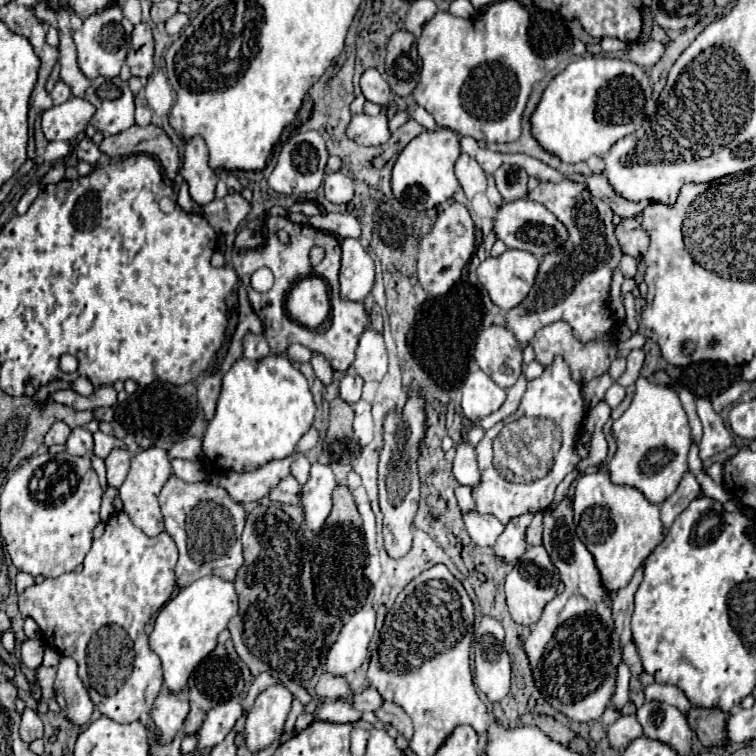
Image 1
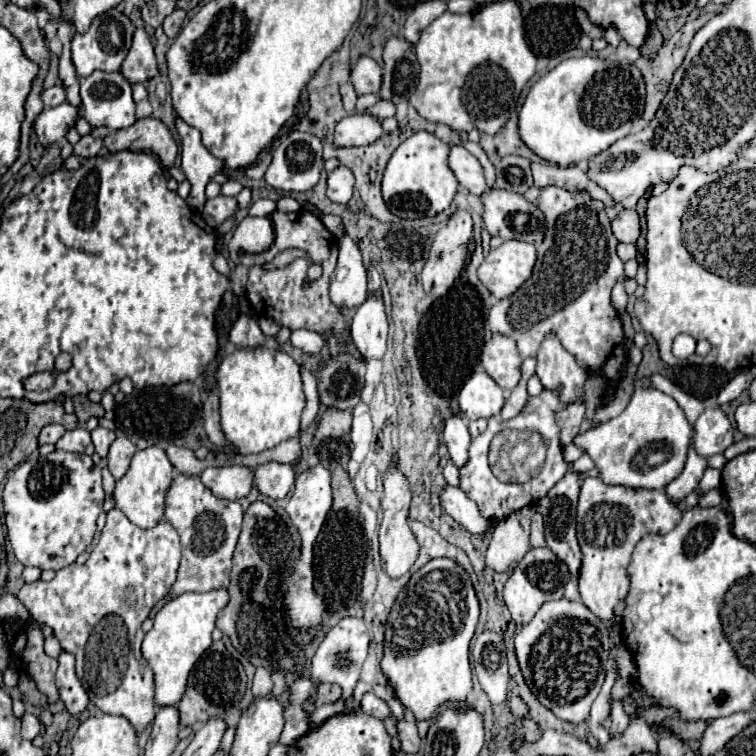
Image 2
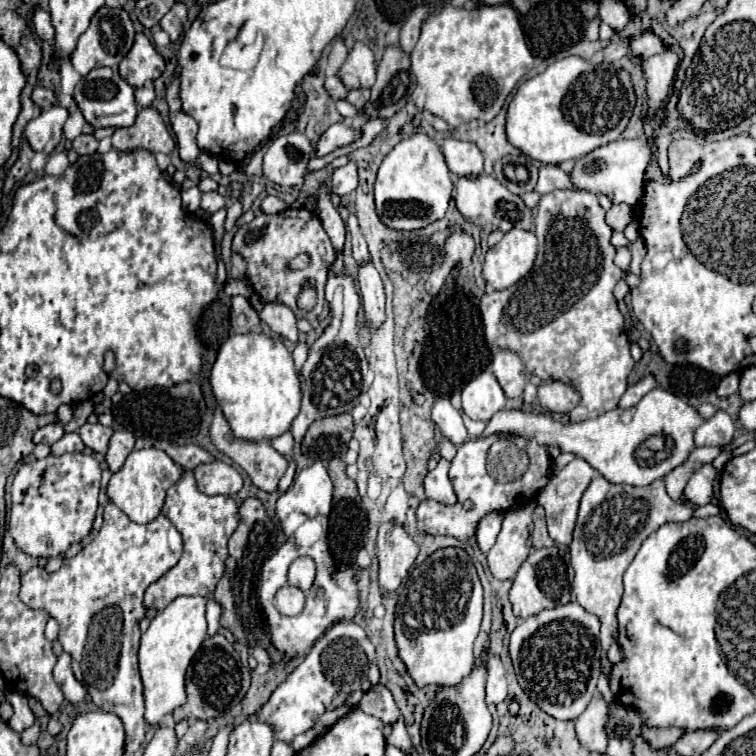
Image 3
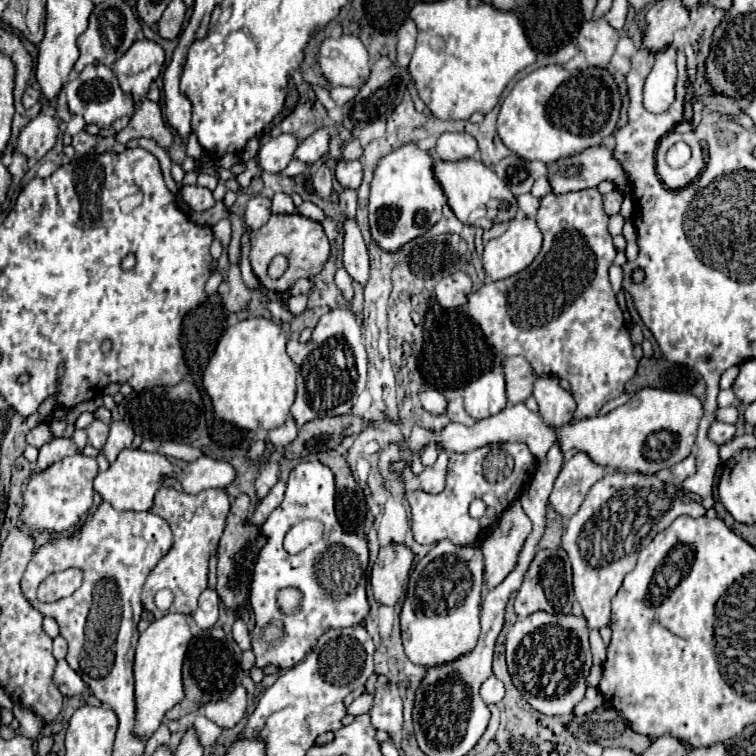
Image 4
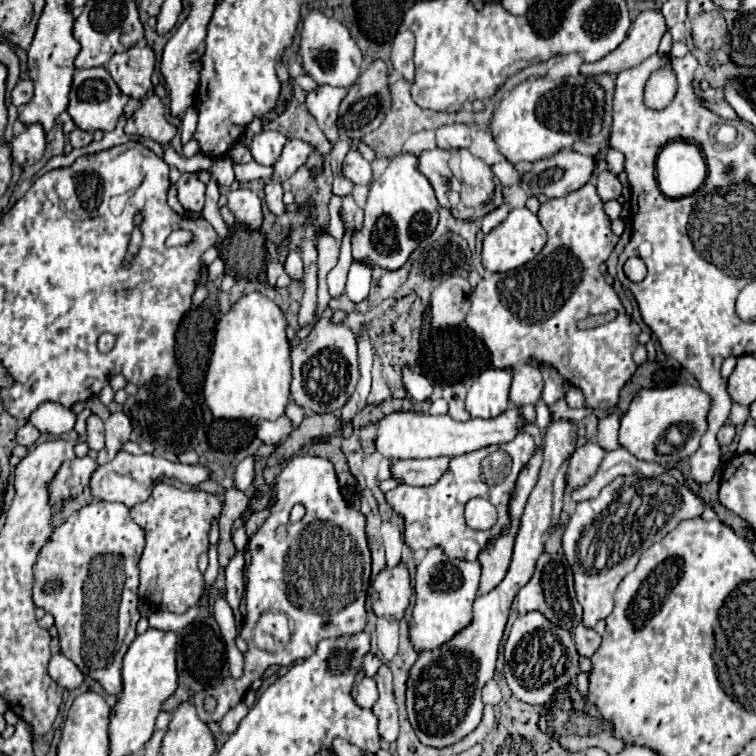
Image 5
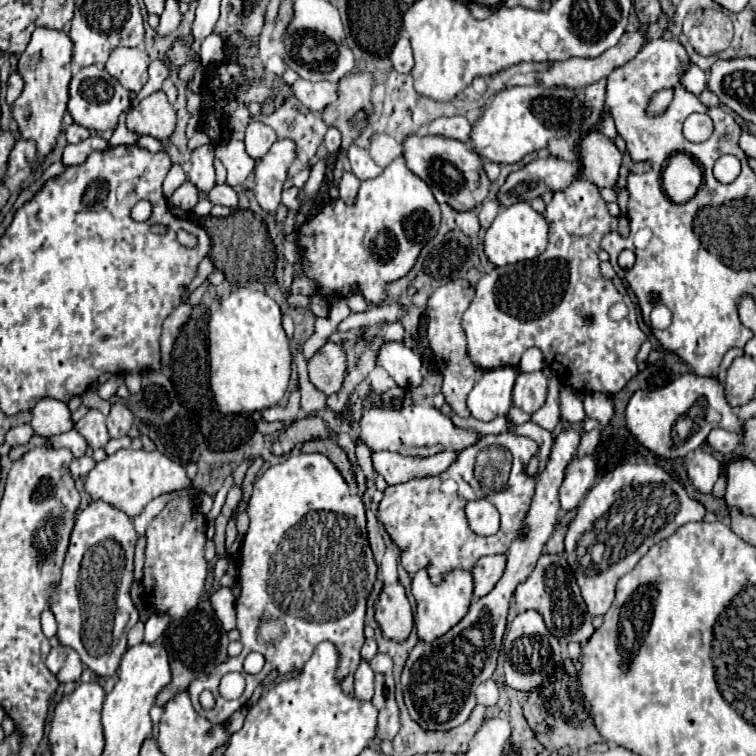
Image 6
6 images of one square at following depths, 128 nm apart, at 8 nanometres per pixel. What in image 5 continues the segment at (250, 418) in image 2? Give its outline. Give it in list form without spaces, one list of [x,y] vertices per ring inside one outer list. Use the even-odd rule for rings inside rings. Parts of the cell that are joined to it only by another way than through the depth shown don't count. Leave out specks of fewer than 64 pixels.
[[[262,292],[244,294],[216,324],[214,350],[208,364],[208,374],[204,382],[204,398],[214,418],[228,420],[276,420],[284,414],[284,408],[290,400],[290,342],[286,338],[286,320],[282,310],[274,300],[264,296]]]

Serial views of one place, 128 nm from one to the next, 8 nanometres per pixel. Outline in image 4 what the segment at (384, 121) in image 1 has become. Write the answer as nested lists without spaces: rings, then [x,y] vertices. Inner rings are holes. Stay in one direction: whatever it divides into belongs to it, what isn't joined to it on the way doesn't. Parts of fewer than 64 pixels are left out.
[[[326,128],[314,132],[312,136],[308,136],[306,140],[302,140],[298,144],[294,158],[300,160],[300,162],[306,162],[306,164],[320,160],[328,152],[328,140],[330,140],[330,136],[328,136]]]

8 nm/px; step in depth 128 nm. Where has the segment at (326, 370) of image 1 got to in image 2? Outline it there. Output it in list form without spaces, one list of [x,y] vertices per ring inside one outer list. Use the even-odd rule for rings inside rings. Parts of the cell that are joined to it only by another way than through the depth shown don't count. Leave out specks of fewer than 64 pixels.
[[[294,330],[290,334],[290,342],[294,348],[300,348],[308,354],[318,354],[324,346],[324,338],[312,330]]]

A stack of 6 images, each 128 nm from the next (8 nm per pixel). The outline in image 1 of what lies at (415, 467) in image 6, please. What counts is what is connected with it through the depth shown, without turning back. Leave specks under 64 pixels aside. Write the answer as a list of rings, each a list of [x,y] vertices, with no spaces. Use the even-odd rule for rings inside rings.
[[[466,512],[462,514],[464,526],[478,546],[492,546],[500,532],[504,530],[504,524],[500,524],[492,514],[480,514],[480,512]]]

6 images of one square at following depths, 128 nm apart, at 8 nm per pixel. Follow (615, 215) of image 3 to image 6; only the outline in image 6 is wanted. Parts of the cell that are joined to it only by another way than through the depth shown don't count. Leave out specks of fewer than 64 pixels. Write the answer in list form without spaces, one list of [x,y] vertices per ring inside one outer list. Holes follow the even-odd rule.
[[[592,130],[580,140],[580,164],[582,174],[590,182],[598,188],[612,188],[622,164],[622,152],[616,148],[614,140],[604,136],[600,130]]]

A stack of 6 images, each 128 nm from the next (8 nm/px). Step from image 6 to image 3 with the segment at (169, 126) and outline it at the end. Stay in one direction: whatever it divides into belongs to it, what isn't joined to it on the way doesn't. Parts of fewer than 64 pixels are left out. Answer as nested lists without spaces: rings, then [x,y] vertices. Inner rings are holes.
[[[152,106],[142,108],[130,128],[118,128],[112,136],[112,144],[116,150],[134,150],[140,146],[154,154],[170,154],[176,148],[176,142],[170,136],[166,124],[162,122],[160,112]]]

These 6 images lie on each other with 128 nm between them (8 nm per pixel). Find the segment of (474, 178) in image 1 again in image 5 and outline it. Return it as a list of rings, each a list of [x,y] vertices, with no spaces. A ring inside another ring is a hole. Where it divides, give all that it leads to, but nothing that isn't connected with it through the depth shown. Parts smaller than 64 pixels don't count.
[[[446,124],[436,130],[436,142],[440,148],[468,148],[470,146],[470,130],[466,124]]]

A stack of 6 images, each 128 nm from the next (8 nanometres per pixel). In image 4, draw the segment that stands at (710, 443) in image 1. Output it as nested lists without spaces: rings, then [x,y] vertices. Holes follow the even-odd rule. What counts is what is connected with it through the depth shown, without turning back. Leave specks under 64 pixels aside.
[[[714,422],[708,430],[708,438],[716,444],[726,444],[734,438],[734,426],[726,422]]]

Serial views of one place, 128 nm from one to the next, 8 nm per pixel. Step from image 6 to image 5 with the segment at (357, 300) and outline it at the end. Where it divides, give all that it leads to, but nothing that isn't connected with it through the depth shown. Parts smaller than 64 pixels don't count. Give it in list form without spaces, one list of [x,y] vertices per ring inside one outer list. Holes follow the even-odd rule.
[[[354,262],[350,266],[348,280],[346,280],[346,296],[354,304],[358,304],[360,300],[364,300],[368,296],[370,282],[372,282],[372,270],[370,270],[370,266],[362,264],[362,262]]]

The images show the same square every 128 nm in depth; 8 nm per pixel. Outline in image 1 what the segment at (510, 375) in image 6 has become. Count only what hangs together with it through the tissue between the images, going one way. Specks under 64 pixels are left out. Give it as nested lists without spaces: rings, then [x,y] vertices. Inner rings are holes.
[[[482,370],[470,372],[462,384],[462,412],[470,422],[490,416],[504,404],[504,400],[506,390]]]

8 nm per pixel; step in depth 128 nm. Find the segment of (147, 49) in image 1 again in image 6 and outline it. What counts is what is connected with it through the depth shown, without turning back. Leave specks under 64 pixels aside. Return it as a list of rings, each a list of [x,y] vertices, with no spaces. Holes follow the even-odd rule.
[[[116,48],[106,62],[106,70],[126,90],[140,92],[148,80],[148,62],[148,54],[142,48]]]

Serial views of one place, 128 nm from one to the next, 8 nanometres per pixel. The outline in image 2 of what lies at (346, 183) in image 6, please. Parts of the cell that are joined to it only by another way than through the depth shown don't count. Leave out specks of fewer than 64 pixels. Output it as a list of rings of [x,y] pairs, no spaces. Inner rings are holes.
[[[368,292],[366,302],[356,310],[350,334],[364,358],[382,358],[386,352],[388,318],[384,312],[382,292]]]

